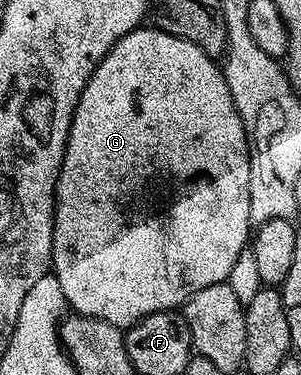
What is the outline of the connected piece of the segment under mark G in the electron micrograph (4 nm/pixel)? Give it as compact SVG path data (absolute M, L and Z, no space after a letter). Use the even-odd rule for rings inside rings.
M142 26L119 38L113 49L99 62L95 74L91 74L79 98L65 147L63 166L57 179L51 272L59 278L66 305L74 313L99 318L125 330L140 322L144 316L180 309L191 297L199 294L199 290L207 290L207 286L226 283L231 274L231 266L235 266L251 240L250 155L251 140L247 135L244 119L237 113L231 90L227 90L224 71L214 57L199 50L199 46L183 38L175 38L156 26Z

